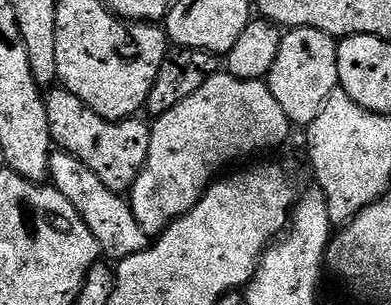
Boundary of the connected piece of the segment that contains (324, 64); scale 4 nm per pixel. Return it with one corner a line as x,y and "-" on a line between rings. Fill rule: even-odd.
293,27
284,34
277,61
265,82
270,87
277,105
285,109
285,117
300,129
306,129
317,120
326,104
326,99
339,87
337,53
339,43
336,36
312,27

